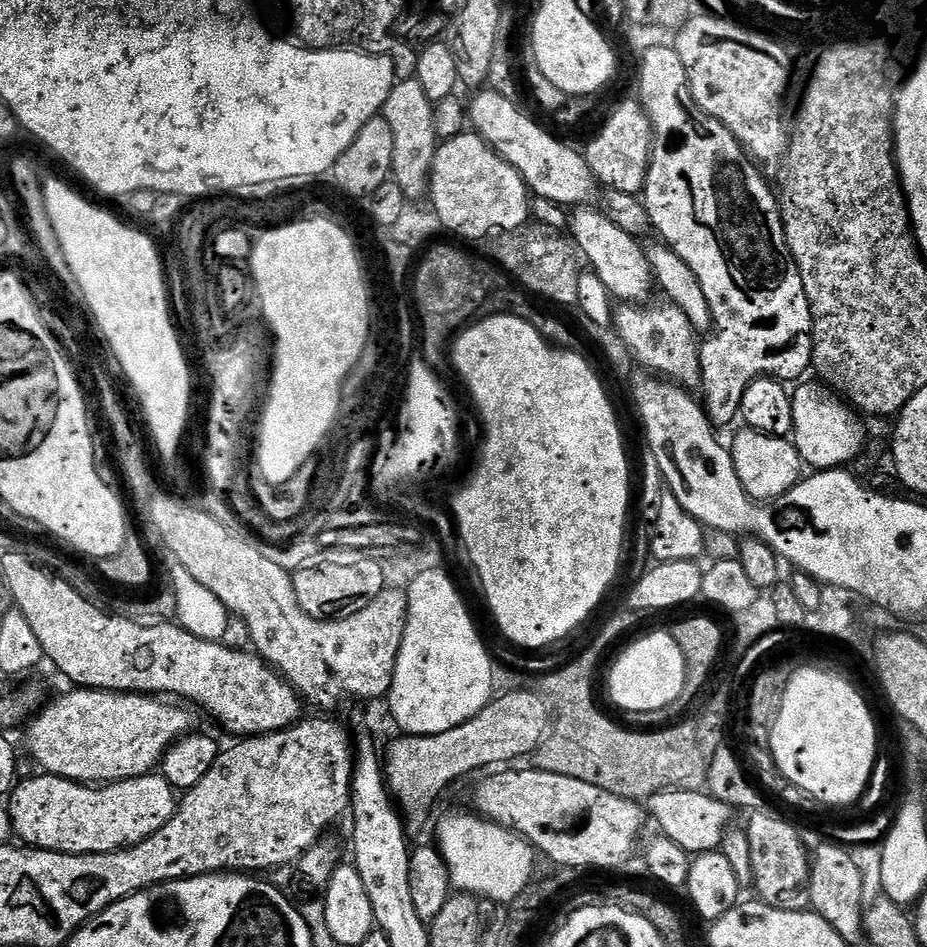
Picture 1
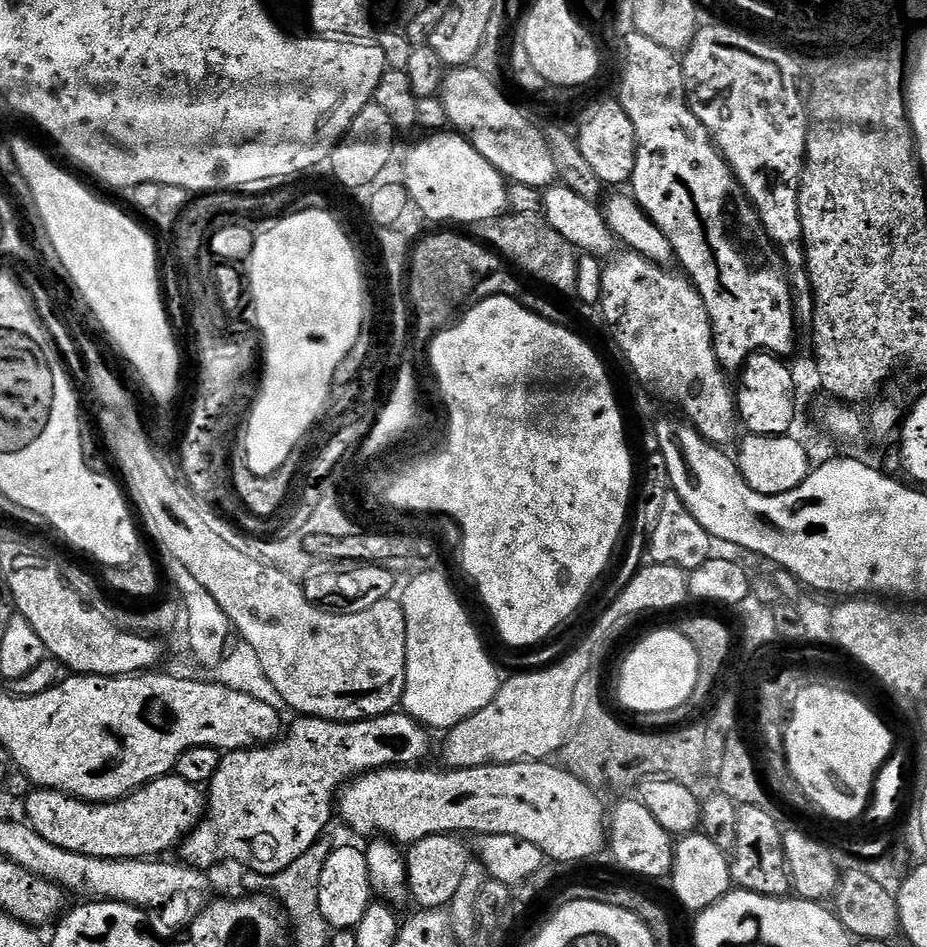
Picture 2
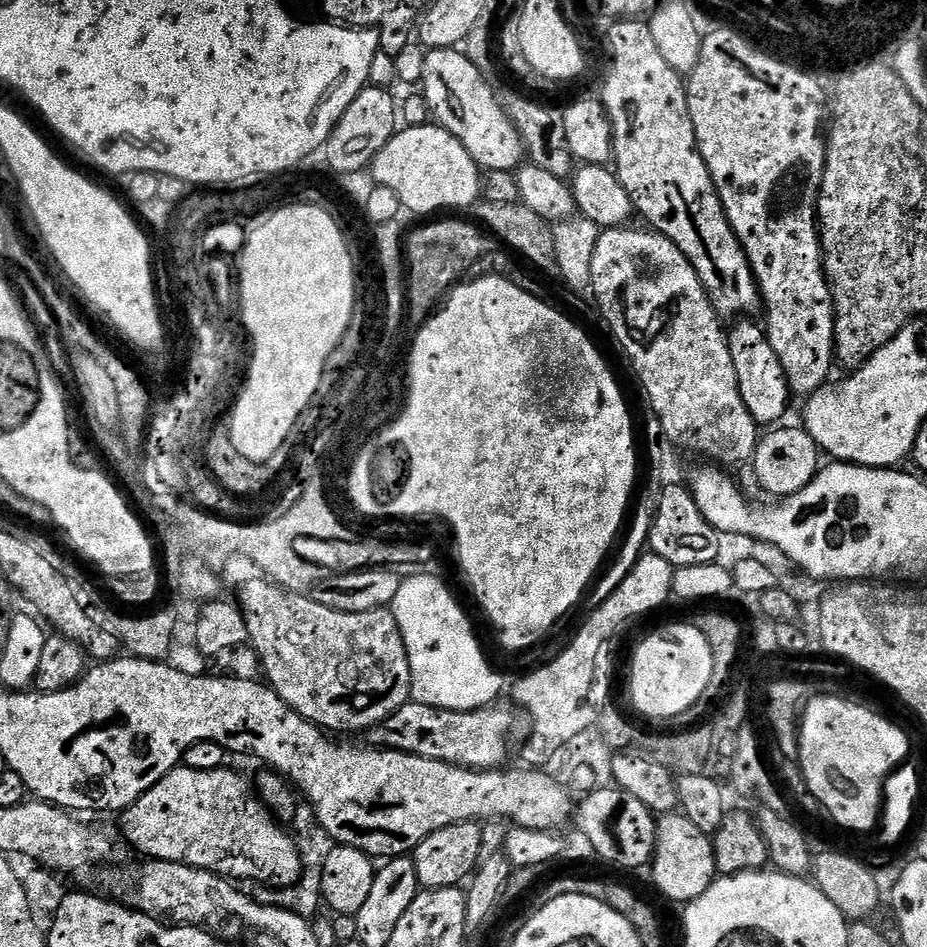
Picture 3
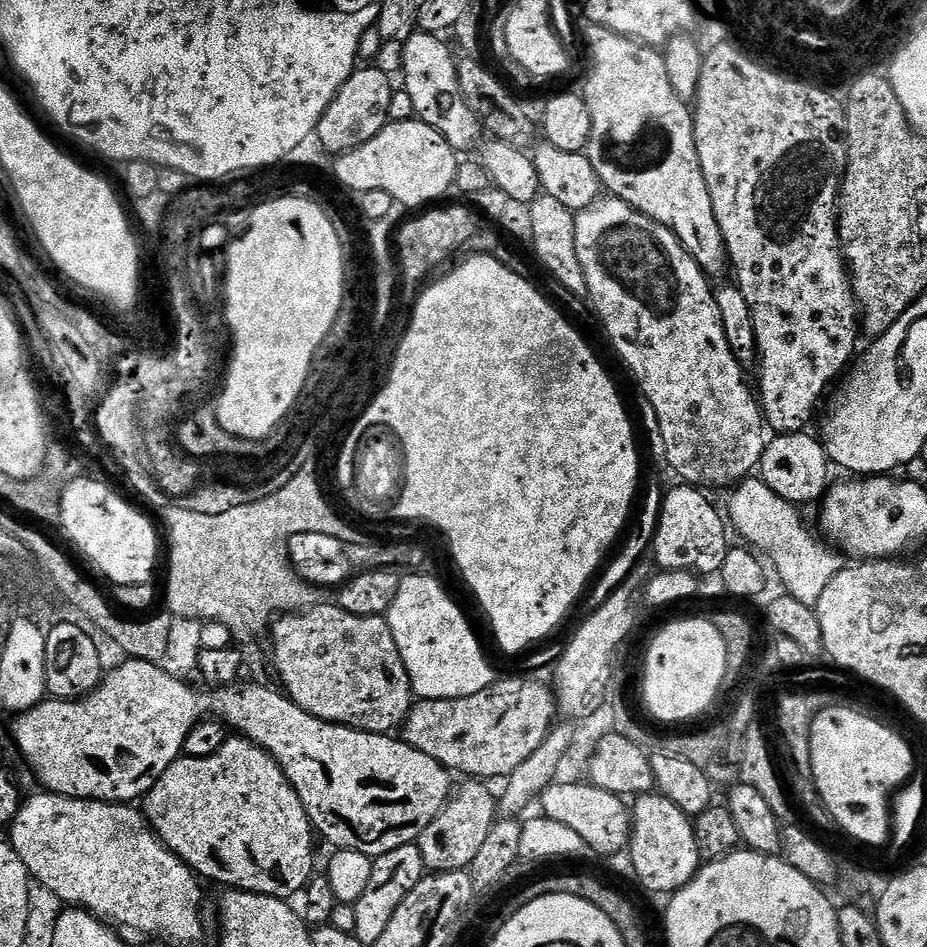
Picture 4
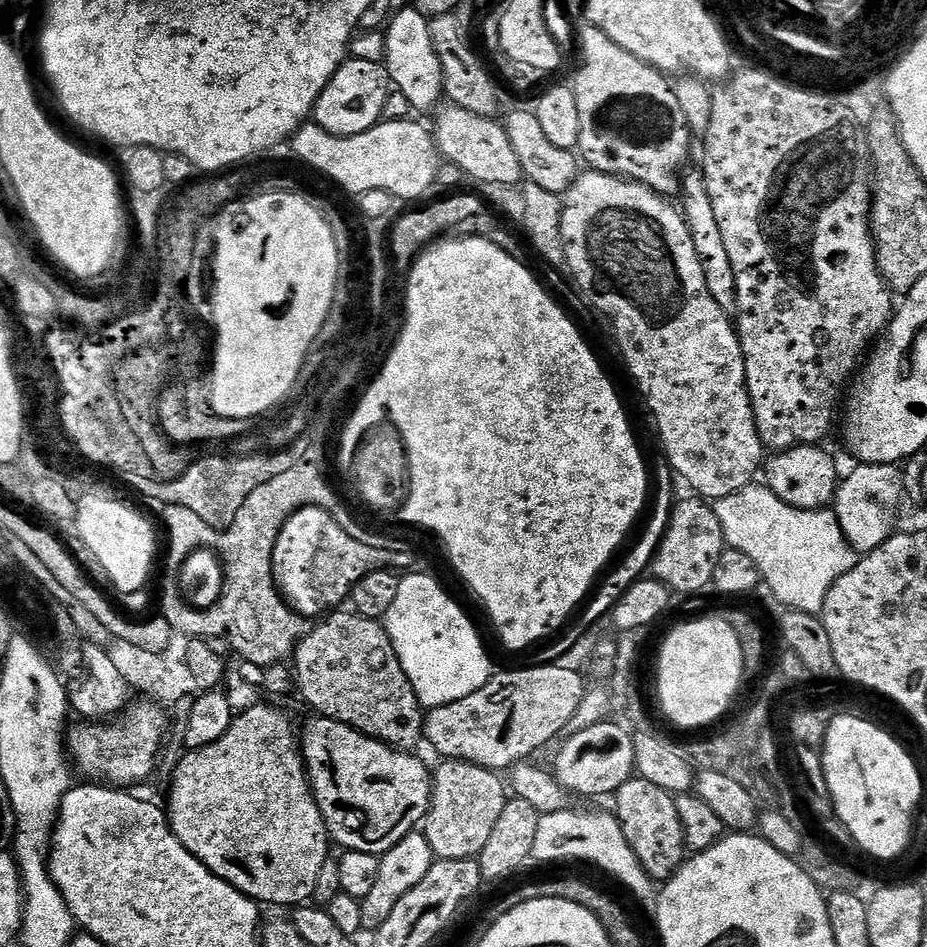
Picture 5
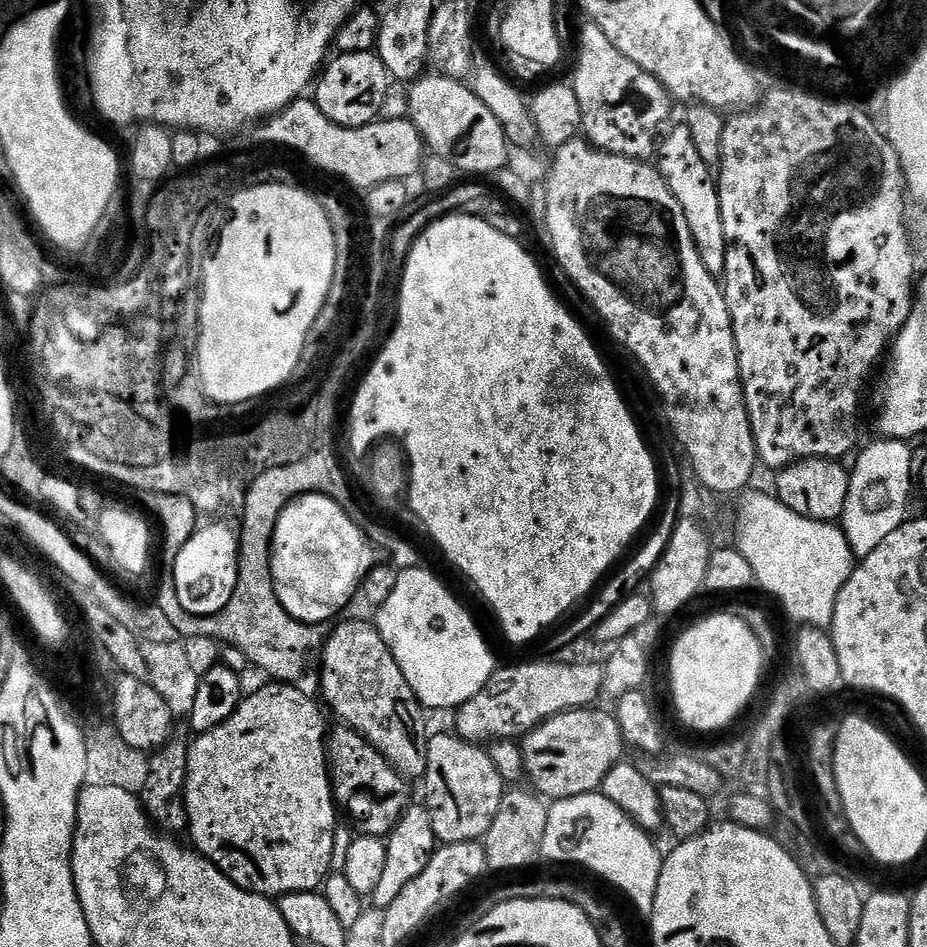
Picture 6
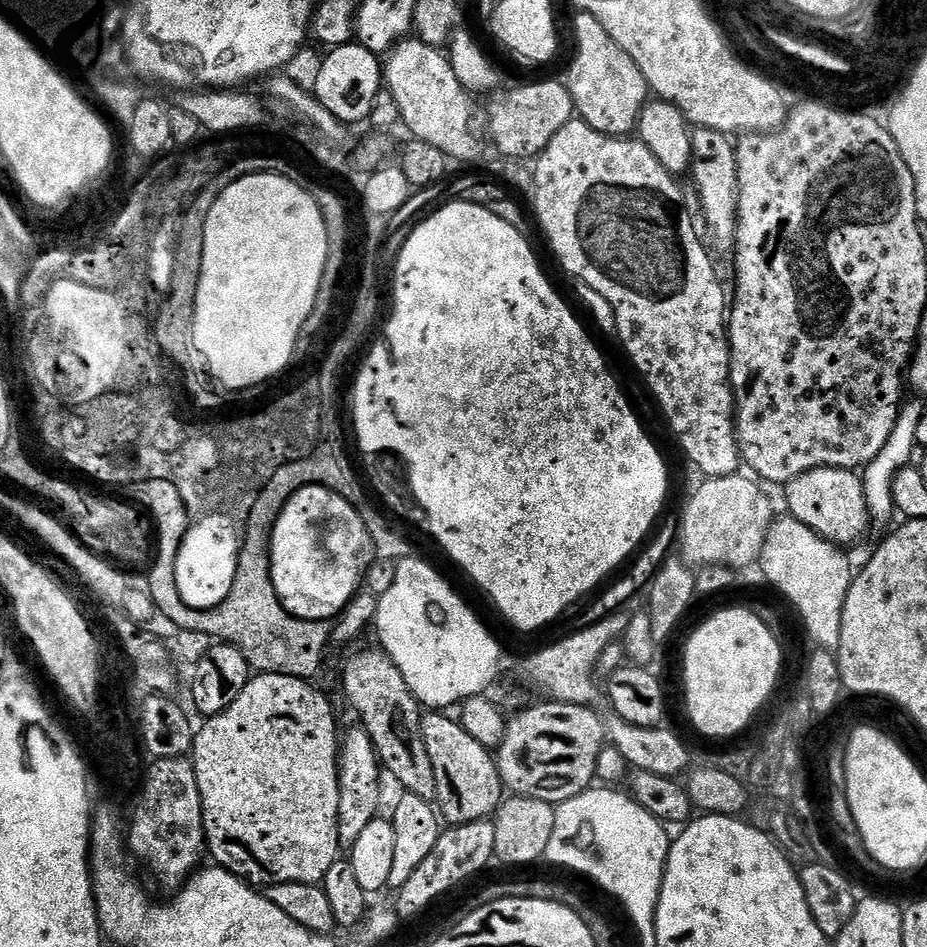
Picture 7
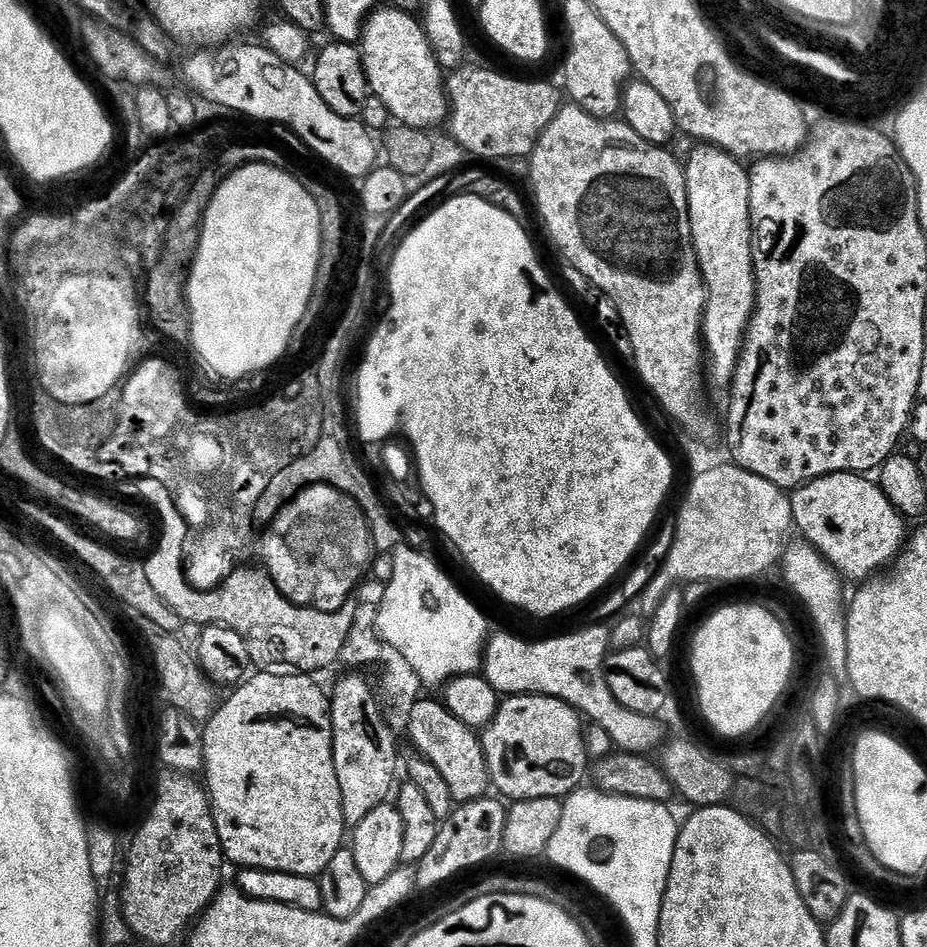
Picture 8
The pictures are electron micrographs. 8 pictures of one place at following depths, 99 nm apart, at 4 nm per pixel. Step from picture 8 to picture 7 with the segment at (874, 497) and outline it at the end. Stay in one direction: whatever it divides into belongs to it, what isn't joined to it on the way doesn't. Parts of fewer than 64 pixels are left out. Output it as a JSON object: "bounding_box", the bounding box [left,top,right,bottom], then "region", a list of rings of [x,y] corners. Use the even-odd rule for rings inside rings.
{"bounding_box":[783,468,870,544],"region":[[[815,468],[794,478],[783,489],[790,516],[832,544],[856,544],[868,532],[870,517],[863,479],[846,468]]]}

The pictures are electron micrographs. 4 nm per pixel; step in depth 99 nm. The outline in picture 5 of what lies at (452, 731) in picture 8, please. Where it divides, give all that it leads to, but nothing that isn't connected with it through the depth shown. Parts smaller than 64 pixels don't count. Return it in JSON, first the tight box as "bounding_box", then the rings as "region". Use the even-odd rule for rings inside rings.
{"bounding_box":[422,760,506,860],"region":[[[444,760],[440,762],[437,768],[432,772],[432,804],[428,807],[428,814],[424,817],[422,831],[425,838],[430,842],[430,850],[436,860],[471,860],[479,857],[482,846],[486,846],[487,840],[490,838],[490,833],[494,831],[494,825],[498,822],[498,818],[502,814],[506,803],[506,795],[504,796],[504,788],[506,792],[506,784],[499,780],[497,773],[490,768],[483,768],[477,764],[467,764],[464,760]]]}

